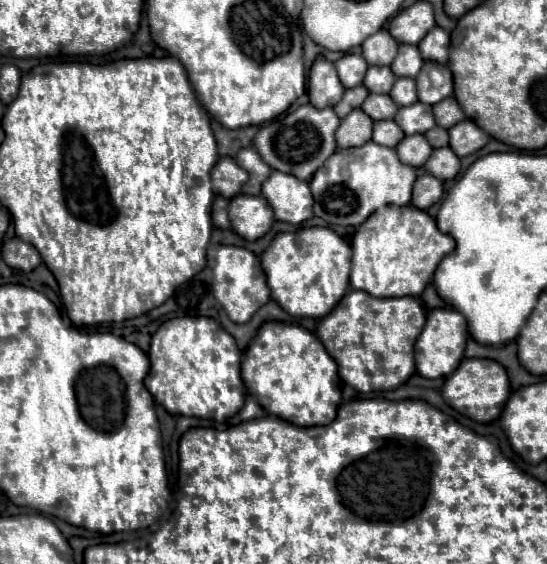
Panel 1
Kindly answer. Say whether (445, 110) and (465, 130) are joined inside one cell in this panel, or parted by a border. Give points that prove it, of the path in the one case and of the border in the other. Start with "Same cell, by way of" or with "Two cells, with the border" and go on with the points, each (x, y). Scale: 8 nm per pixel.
Two cells, with the border (448, 130), (451, 129), (454, 125), (456, 125), (456, 123), (463, 121), (465, 118)

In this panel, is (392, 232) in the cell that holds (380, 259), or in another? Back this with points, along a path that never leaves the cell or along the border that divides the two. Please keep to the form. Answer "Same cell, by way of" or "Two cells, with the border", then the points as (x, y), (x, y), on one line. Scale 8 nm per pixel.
Same cell, by way of (391, 246)

